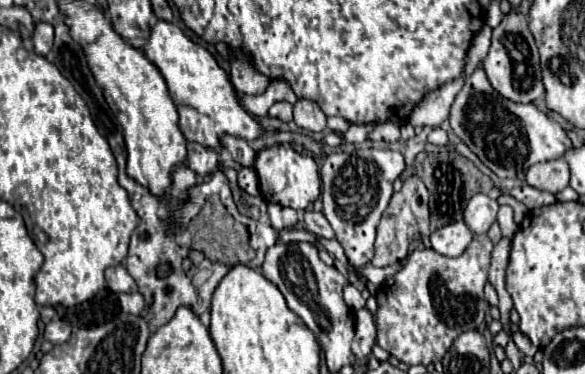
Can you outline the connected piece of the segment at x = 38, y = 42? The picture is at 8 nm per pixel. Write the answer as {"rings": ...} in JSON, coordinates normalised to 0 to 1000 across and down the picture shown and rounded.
{"rings":[[[63,61],[60,88],[56,88],[56,120],[60,120],[60,136],[67,147],[80,147],[87,136],[91,104],[94,104],[91,67],[84,67],[84,61]]]}

